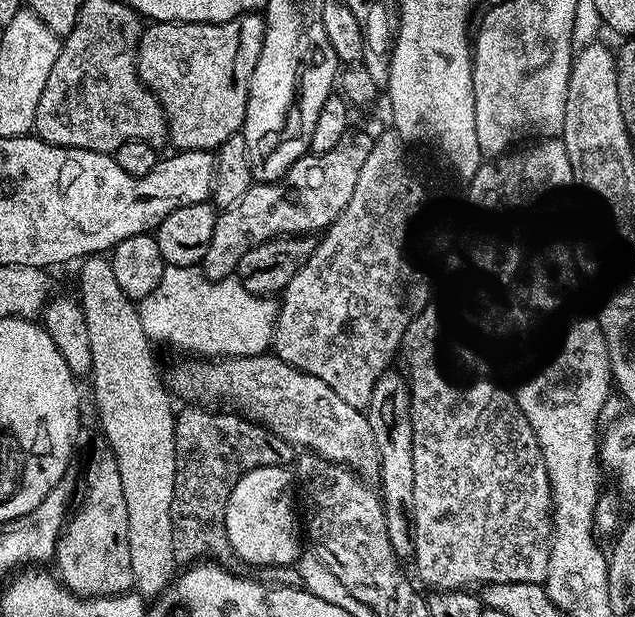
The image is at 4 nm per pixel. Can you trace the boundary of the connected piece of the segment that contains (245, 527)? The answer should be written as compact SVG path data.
M270 465L269 467L257 467L256 469L250 469L249 472L235 484L233 491L229 495L229 503L227 504L227 510L225 511L225 527L227 528L227 538L229 543L233 547L233 551L238 555L240 562L246 563L247 561L254 567L291 567L300 560L301 552L299 553L299 533L301 537L301 529L295 526L295 513L297 517L297 497L293 492L293 473L290 468L281 465Z

